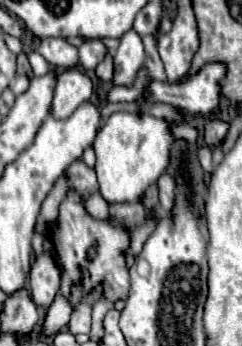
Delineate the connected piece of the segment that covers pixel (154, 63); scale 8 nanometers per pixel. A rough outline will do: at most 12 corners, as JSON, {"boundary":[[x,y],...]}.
{"boundary":[[144,36],[150,80],[168,82],[162,60],[158,56],[154,38]]}

